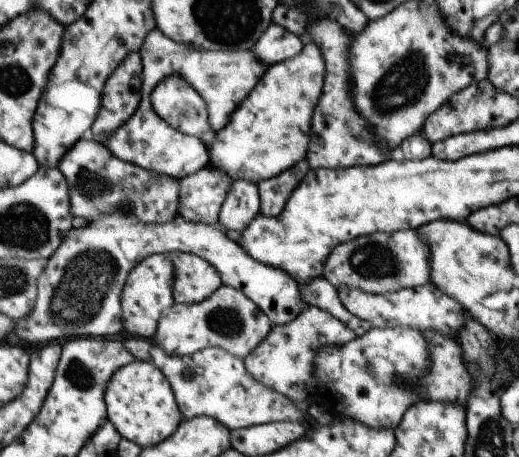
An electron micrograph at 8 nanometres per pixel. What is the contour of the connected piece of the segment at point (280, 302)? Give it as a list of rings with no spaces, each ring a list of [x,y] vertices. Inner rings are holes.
[[[115,212],[97,219],[79,222],[67,233],[59,246],[59,254],[47,260],[46,269],[38,280],[37,305],[24,320],[16,324],[16,335],[31,344],[49,344],[61,338],[122,337],[121,290],[127,274],[149,255],[172,252],[192,254],[214,266],[223,285],[242,292],[267,315],[272,325],[289,324],[297,318],[307,302],[301,300],[298,284],[283,270],[251,260],[236,242],[227,238],[217,226],[193,224],[177,216],[163,224],[145,224],[131,215]],[[59,284],[59,290],[57,290]],[[59,296],[59,316],[57,316]]]

